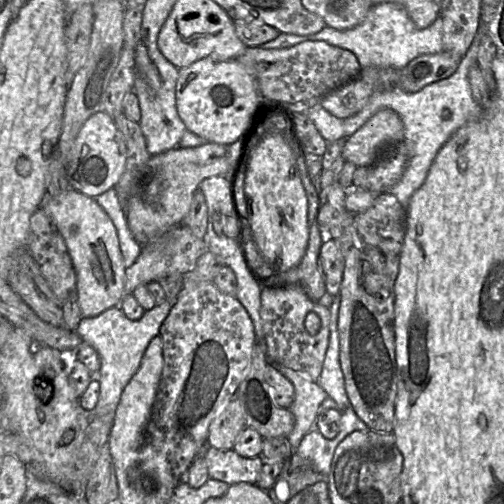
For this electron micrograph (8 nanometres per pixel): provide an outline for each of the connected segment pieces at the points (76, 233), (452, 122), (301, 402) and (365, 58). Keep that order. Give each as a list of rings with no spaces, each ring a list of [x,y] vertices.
[[[70,189],[58,196],[46,194],[40,206],[61,234],[76,274],[76,293],[82,318],[92,318],[119,305],[124,296],[126,267],[118,233],[95,198]]]
[[[475,37],[459,67],[450,77],[425,86],[414,93],[385,89],[382,96],[374,100],[382,106],[367,117],[372,117],[378,111],[388,108],[395,111],[403,122],[405,137],[403,143],[407,150],[408,162],[400,180],[386,193],[394,195],[405,209],[414,192],[424,183],[440,148],[459,128],[478,120],[483,115],[484,110],[474,101],[468,81],[469,70],[477,63],[478,52],[479,40]]]
[[[284,366],[277,368],[294,386],[294,400],[289,410],[294,415],[295,424],[288,440],[295,453],[303,437],[315,428],[321,403],[328,395],[317,382],[303,373]]]
[[[394,2],[373,5],[365,19],[347,30],[337,30],[326,26],[320,32],[308,36],[280,33],[274,40],[263,44],[264,49],[289,48],[306,41],[323,41],[333,46],[351,51],[362,69],[405,67],[413,59],[425,54],[436,54],[443,50],[443,20],[439,16],[429,27],[419,29],[410,18],[407,10]]]

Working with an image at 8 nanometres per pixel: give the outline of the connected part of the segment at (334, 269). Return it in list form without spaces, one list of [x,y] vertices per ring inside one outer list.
[[[334,240],[323,242],[319,259],[326,291],[332,296],[339,295],[345,261],[339,246]]]

